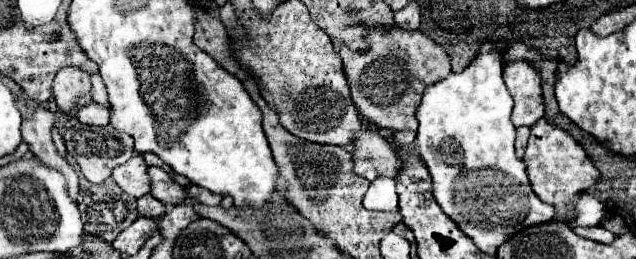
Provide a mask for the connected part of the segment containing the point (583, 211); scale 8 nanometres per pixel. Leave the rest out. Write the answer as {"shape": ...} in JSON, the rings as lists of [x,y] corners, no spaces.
{"shape":[[[579,194],[577,204],[575,204],[575,215],[576,217],[568,223],[571,228],[595,226],[595,224],[599,224],[603,220],[605,206],[597,198],[593,198],[591,194]]]}

